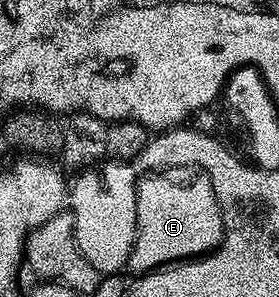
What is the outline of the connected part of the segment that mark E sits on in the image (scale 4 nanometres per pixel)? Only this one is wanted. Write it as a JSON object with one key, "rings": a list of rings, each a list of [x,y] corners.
{"rings":[[[149,173],[138,178],[135,212],[137,227],[133,231],[128,270],[148,273],[170,263],[200,257],[221,246],[225,226],[208,175],[189,173],[186,179],[180,179],[177,175],[180,174]]]}

